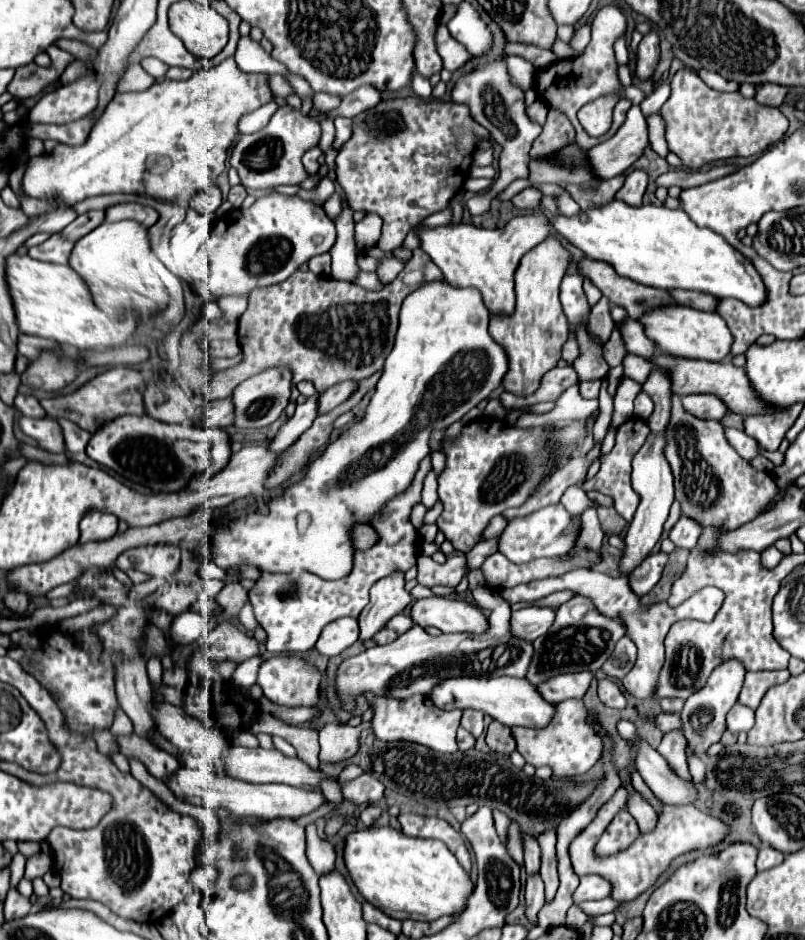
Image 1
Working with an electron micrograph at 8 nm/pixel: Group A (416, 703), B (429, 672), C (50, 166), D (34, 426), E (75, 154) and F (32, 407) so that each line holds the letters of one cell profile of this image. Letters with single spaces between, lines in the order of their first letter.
A
B
C E
D
F

